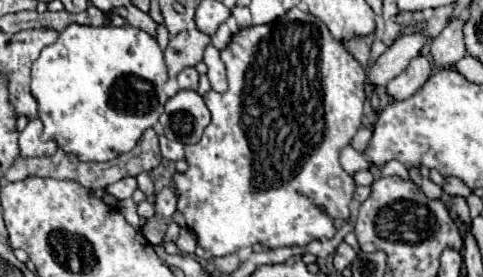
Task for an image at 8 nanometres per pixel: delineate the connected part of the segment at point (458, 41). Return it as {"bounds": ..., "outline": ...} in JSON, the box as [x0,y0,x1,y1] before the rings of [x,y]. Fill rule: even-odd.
{"bounds":[432,18,466,68],"outline":[[[454,18],[448,22],[448,26],[432,40],[432,60],[436,66],[440,68],[448,68],[454,66],[464,54],[466,54],[466,46],[464,46],[464,18]]]}

